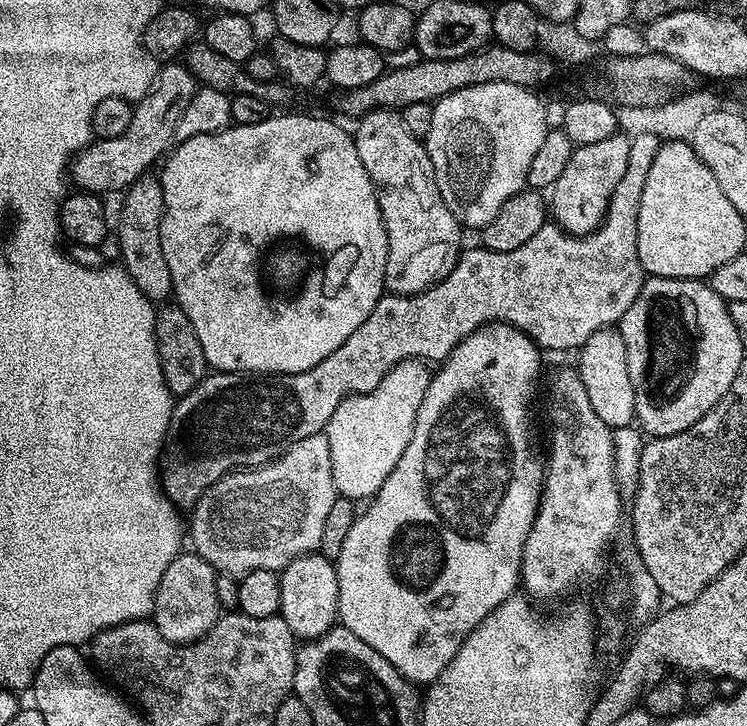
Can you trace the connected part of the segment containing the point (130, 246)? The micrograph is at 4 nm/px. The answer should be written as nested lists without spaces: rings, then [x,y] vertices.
[[[155,175],[139,176],[123,193],[124,205],[120,208],[120,256],[122,266],[134,278],[134,286],[153,302],[167,301],[173,295],[170,266],[166,266],[166,254],[162,254],[162,218],[164,217],[164,191]]]

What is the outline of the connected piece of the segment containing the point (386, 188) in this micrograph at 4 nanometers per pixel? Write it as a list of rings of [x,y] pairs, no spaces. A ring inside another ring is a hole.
[[[375,108],[374,111],[359,117],[357,124],[360,125],[357,126],[356,132],[354,131],[354,139],[358,158],[362,158],[362,166],[366,166],[366,174],[370,174],[370,182],[376,188],[378,206],[388,239],[384,287],[394,296],[413,296],[426,291],[431,284],[444,280],[446,274],[454,270],[462,251],[462,243],[460,244],[462,225],[454,218],[454,214],[446,206],[438,190],[438,182],[434,178],[434,166],[430,162],[427,147],[422,143],[421,137],[406,130],[406,122],[402,122],[399,111]]]

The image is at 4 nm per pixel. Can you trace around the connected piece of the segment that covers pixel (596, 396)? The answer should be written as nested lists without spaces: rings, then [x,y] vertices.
[[[611,327],[598,330],[598,334],[590,334],[578,350],[578,356],[582,386],[586,386],[586,395],[590,398],[590,406],[594,406],[594,414],[598,414],[598,418],[602,418],[610,429],[629,427],[636,420],[636,403],[634,382],[630,382],[630,366],[626,362],[626,342],[622,342],[620,331]]]

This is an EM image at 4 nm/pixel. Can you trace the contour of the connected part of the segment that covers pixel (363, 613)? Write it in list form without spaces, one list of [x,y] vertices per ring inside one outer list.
[[[486,324],[467,336],[433,371],[426,398],[422,398],[422,406],[418,406],[418,418],[414,422],[414,434],[410,434],[410,446],[406,446],[402,458],[398,458],[398,466],[390,470],[390,478],[382,482],[370,510],[357,515],[354,526],[350,526],[350,534],[346,534],[346,542],[342,542],[342,550],[334,557],[338,574],[339,623],[358,634],[366,646],[374,646],[374,650],[378,650],[378,654],[382,654],[390,666],[397,668],[417,686],[433,684],[442,670],[450,666],[464,639],[495,608],[509,600],[521,583],[522,550],[526,546],[526,534],[530,534],[530,526],[534,526],[534,518],[538,514],[546,467],[545,457],[541,449],[540,452],[536,449],[536,440],[532,437],[532,412],[528,409],[532,391],[536,388],[536,375],[540,372],[540,356],[542,352],[536,343],[525,332],[511,328],[509,324]]]

